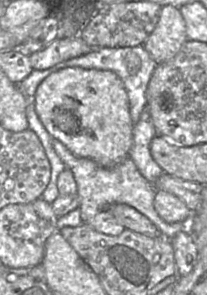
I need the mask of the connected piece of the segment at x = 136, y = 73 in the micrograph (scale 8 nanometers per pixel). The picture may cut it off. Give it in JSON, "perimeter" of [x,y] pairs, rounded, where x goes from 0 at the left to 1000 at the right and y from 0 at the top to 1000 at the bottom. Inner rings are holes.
{"perimeter":[[[691,153],[459,166],[411,186],[290,210],[217,237],[169,237],[106,275],[106,298],[126,329],[159,332],[193,281],[251,247],[319,227],[386,227],[406,234],[527,237],[551,244],[594,278],[623,339],[623,376],[638,414],[652,420],[710,353],[705,308],[729,258],[763,217],[729,197]]]}

